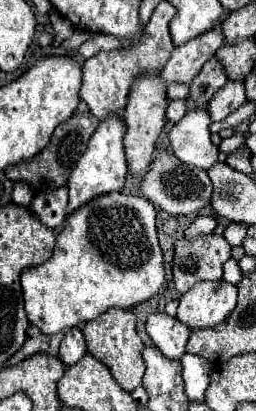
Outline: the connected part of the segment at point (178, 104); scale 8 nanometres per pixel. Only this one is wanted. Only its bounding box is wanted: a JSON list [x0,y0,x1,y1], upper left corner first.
[166,100,186,122]

